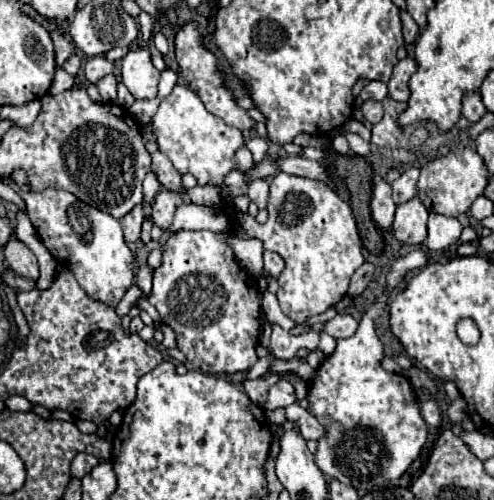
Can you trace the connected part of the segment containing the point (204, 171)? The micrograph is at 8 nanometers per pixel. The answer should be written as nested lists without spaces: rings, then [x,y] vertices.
[[[177,84],[173,92],[161,100],[155,116],[151,118],[151,126],[153,134],[157,136],[159,150],[181,174],[191,172],[199,184],[221,184],[223,178],[235,170],[233,154],[243,146],[241,130],[207,112],[199,96],[185,84]]]

